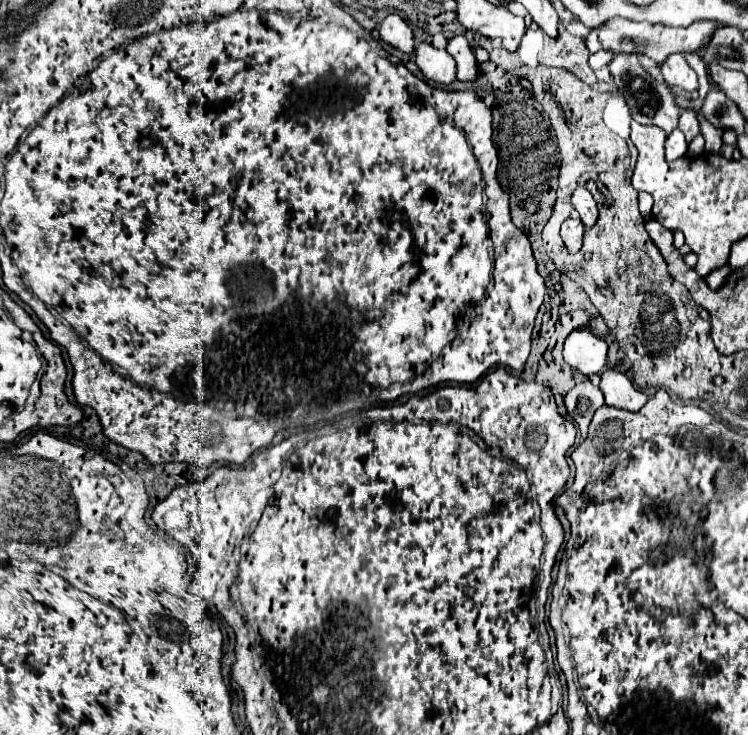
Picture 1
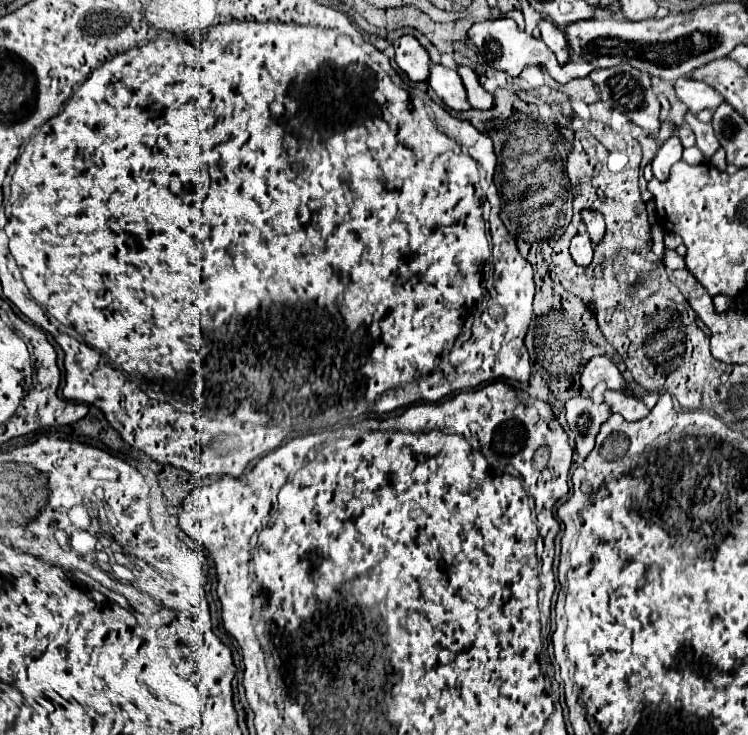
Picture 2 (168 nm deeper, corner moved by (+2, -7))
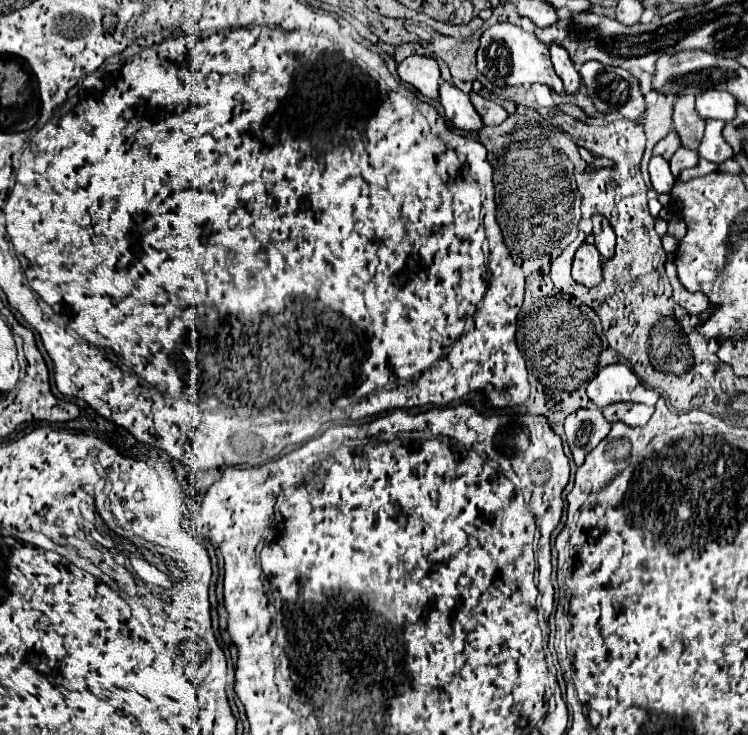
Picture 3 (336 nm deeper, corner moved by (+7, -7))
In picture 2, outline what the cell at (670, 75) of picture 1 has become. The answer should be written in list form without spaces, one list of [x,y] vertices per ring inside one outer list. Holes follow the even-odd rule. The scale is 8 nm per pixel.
[[[682,76],[676,80],[674,84],[674,90],[676,90],[676,96],[692,110],[692,112],[700,112],[702,108],[710,108],[714,110],[720,102],[722,102],[722,96],[718,96],[714,92],[714,88],[706,86],[704,82],[698,82],[694,78],[688,78],[688,76]]]

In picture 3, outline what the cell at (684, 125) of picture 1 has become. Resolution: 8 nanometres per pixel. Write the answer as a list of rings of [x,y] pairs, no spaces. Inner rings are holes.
[[[669,132],[669,134],[655,146],[653,154],[655,154],[655,156],[661,156],[661,158],[665,158],[665,160],[671,160],[671,156],[675,154],[675,150],[677,150],[679,146],[681,146],[681,142],[677,140],[675,132]]]

